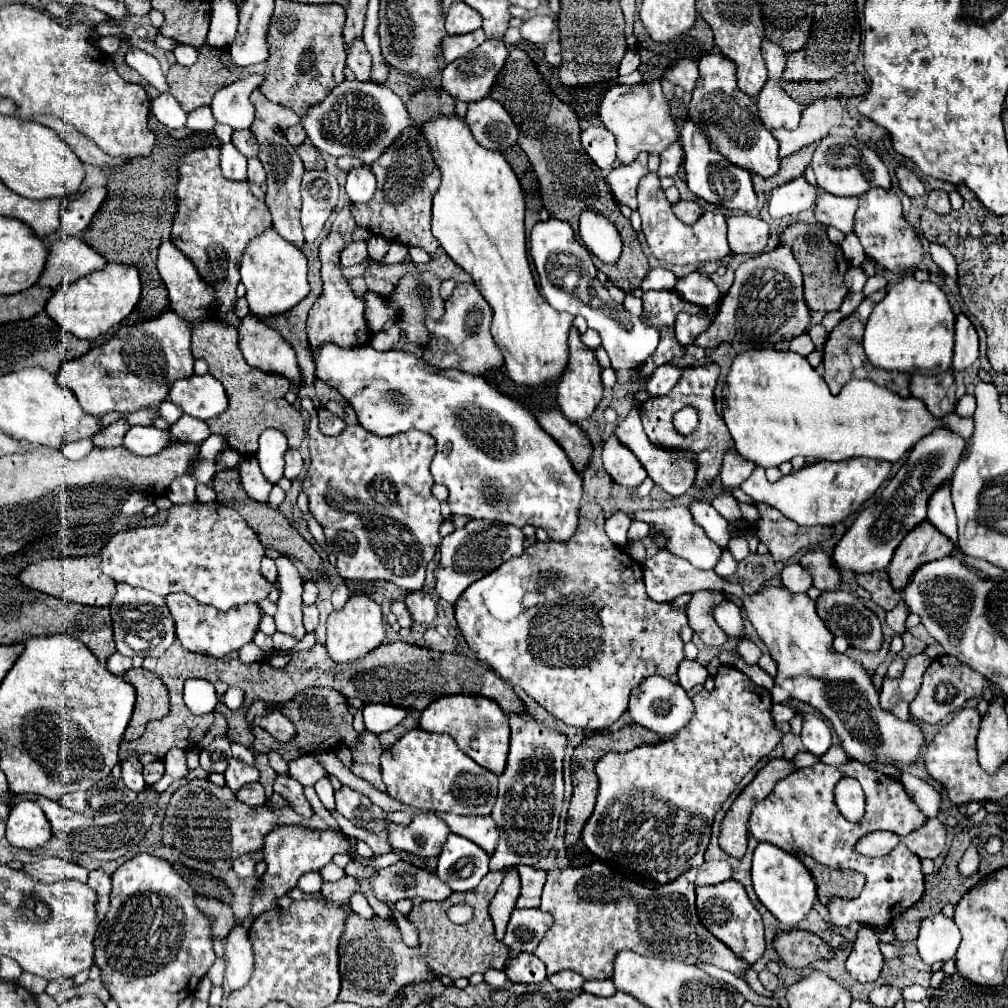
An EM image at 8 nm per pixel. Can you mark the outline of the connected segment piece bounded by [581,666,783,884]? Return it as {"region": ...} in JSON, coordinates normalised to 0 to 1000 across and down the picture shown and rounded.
{"region":[[[715,661],[709,669],[709,683],[705,687],[693,687],[688,690],[689,710],[684,720],[672,726],[666,734],[638,738],[618,748],[606,746],[592,756],[592,798],[576,825],[580,839],[592,851],[616,857],[618,861],[620,857],[626,859],[630,853],[634,853],[634,865],[642,867],[654,877],[666,875],[684,861],[697,857],[697,847],[705,831],[705,819],[711,804],[723,792],[735,772],[777,732],[765,712],[765,688],[759,685],[749,685],[745,679],[745,673],[737,667]]]}

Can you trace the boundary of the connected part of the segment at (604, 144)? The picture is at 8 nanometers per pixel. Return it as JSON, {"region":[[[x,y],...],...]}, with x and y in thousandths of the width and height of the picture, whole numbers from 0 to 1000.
{"region":[[[584,125],[576,131],[576,143],[580,151],[588,157],[588,161],[596,169],[606,169],[612,155],[610,155],[610,137],[598,125]]]}

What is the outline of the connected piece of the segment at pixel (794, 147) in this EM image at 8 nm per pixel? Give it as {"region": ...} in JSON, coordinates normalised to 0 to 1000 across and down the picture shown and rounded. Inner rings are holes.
{"region":[[[826,97],[809,99],[807,103],[803,103],[797,109],[793,127],[789,127],[789,129],[771,127],[765,133],[773,141],[773,155],[779,157],[807,141],[816,139],[826,125],[834,125],[840,119],[842,119],[840,111],[832,99],[826,99]]]}

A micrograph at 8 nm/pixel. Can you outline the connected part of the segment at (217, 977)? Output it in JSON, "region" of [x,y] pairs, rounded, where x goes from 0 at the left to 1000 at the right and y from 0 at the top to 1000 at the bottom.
{"region":[[[222,949],[215,950],[211,958],[207,961],[204,968],[210,973],[212,978],[219,977],[223,965],[223,951]]]}

